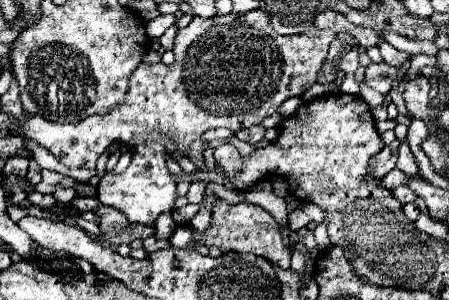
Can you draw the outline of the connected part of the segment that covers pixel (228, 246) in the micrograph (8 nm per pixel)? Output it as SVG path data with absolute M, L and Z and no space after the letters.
M219 200L213 206L211 214L211 226L205 234L193 232L193 240L201 242L205 246L219 246L223 250L233 250L233 252L251 252L255 256L263 256L281 268L291 266L291 248L283 244L281 238L281 226L275 222L275 218L265 212L259 206L253 204L227 204L225 200Z

